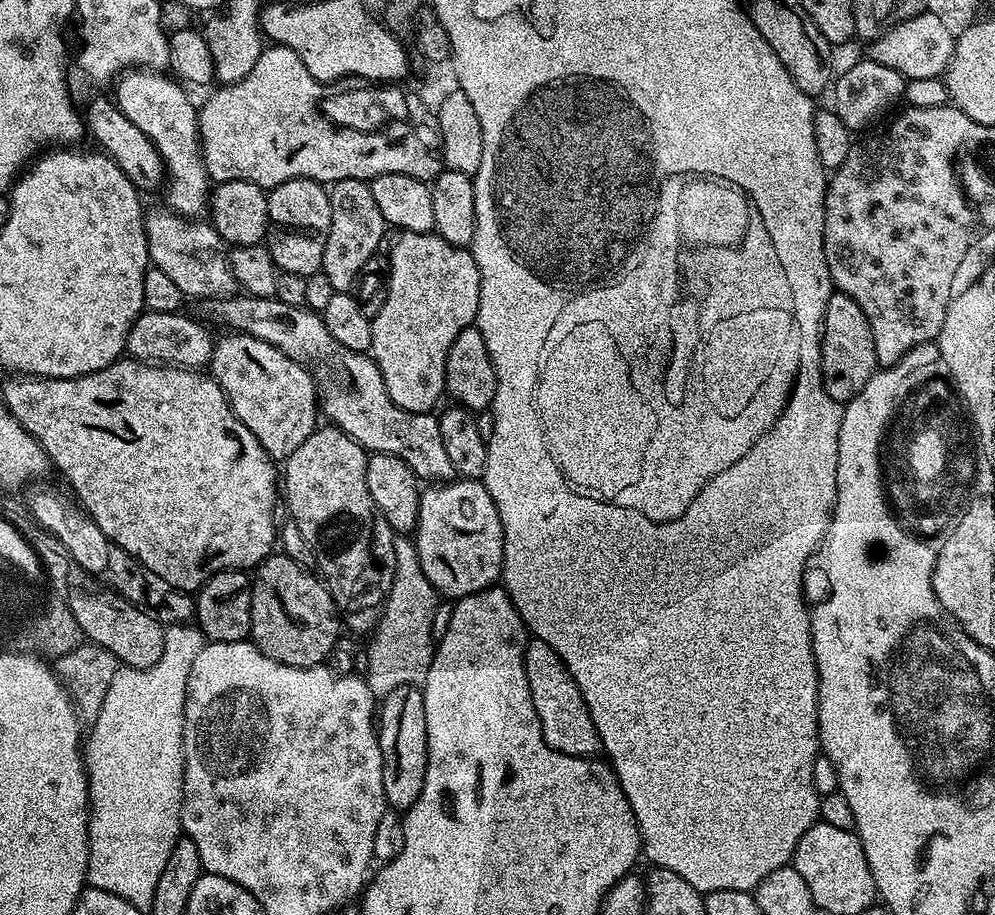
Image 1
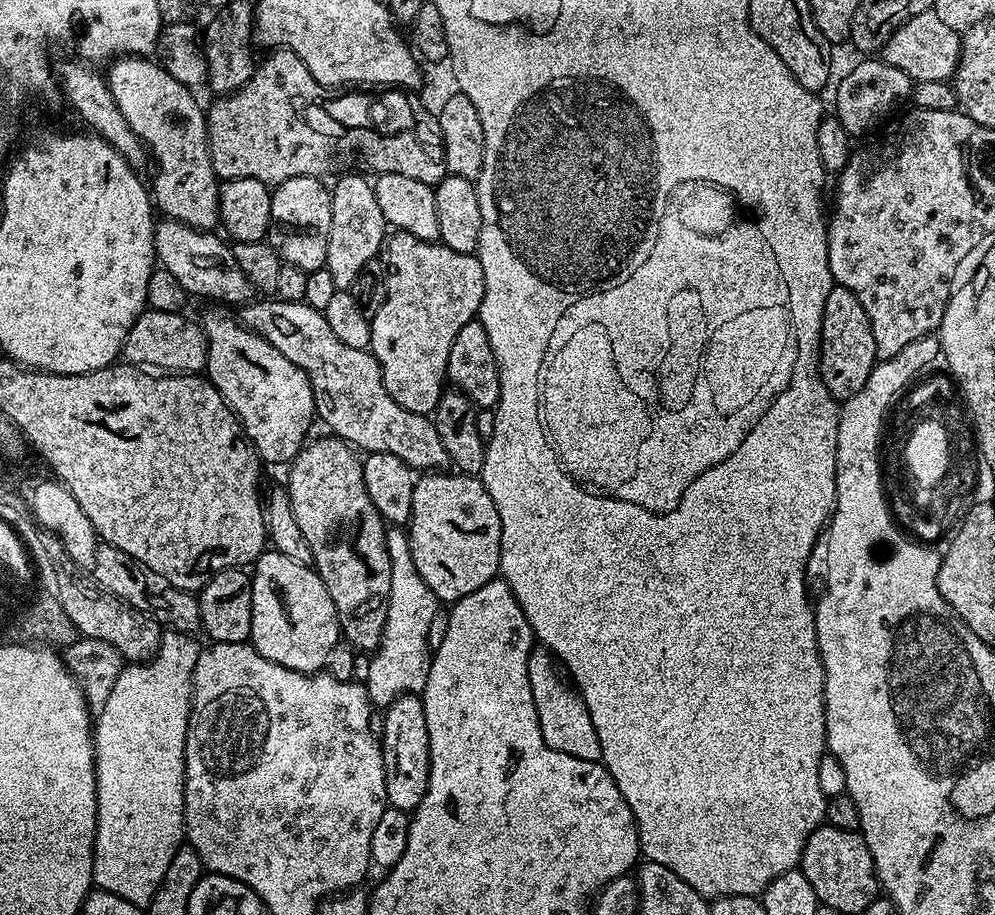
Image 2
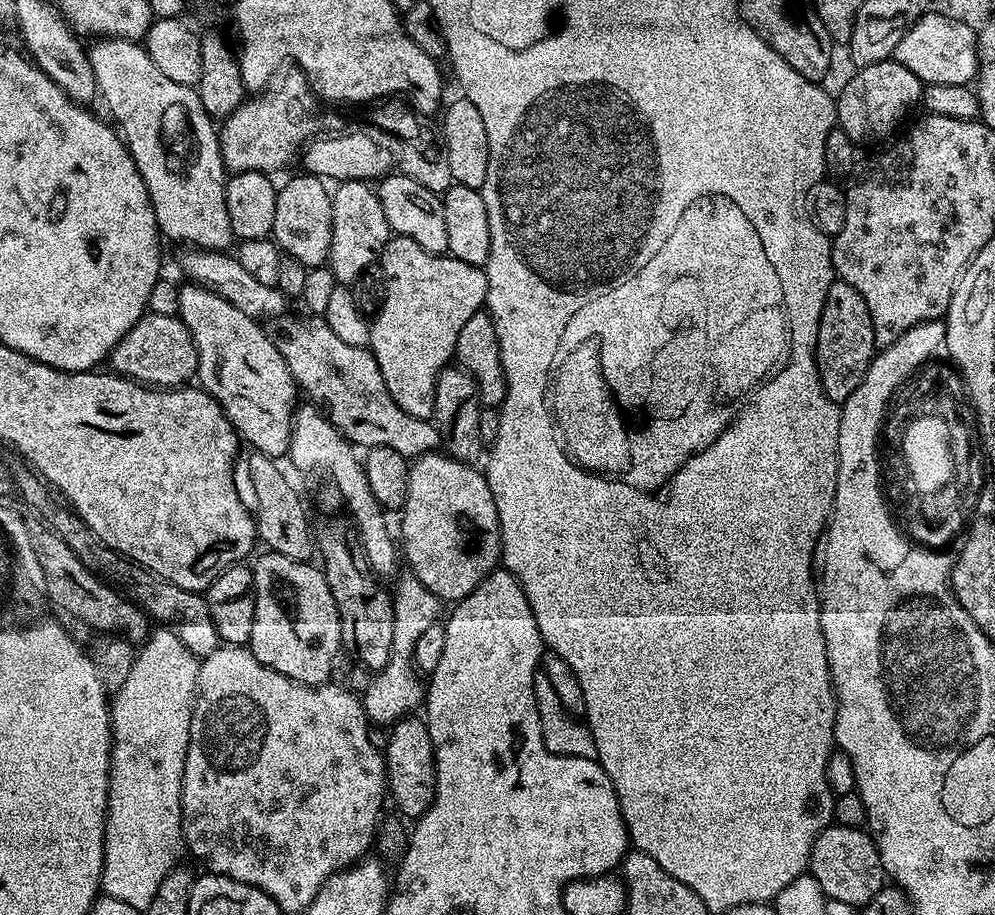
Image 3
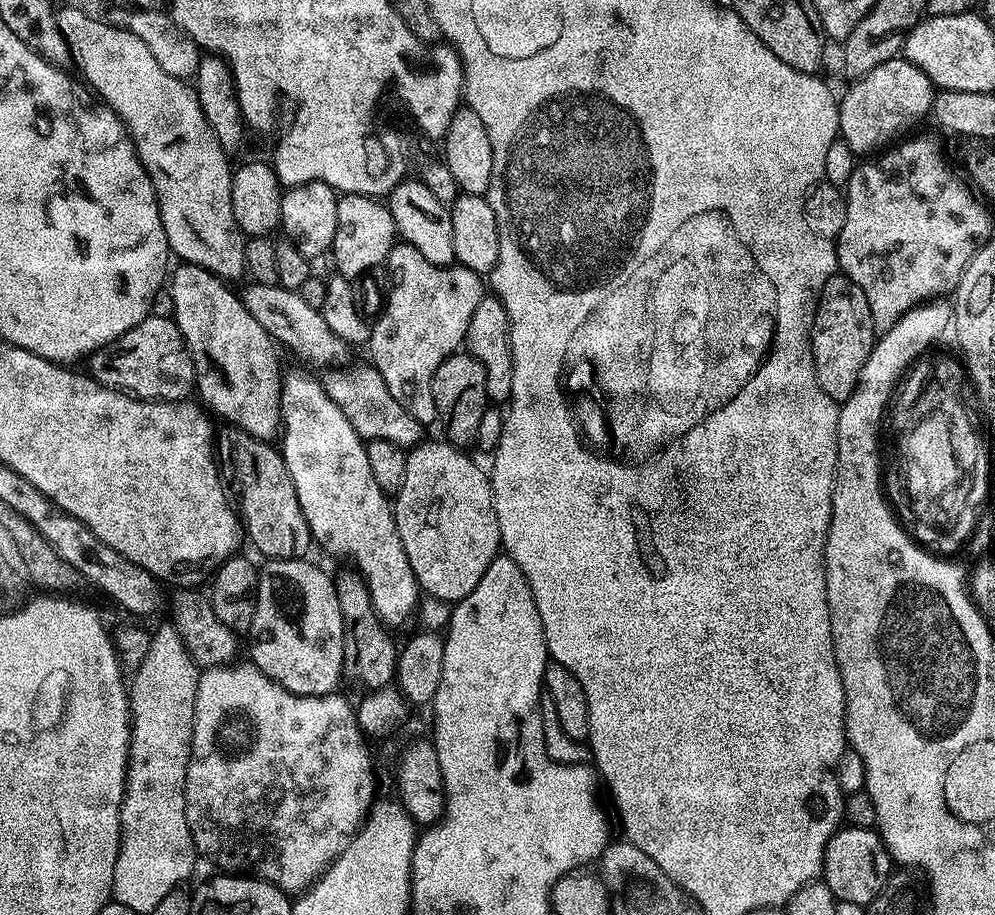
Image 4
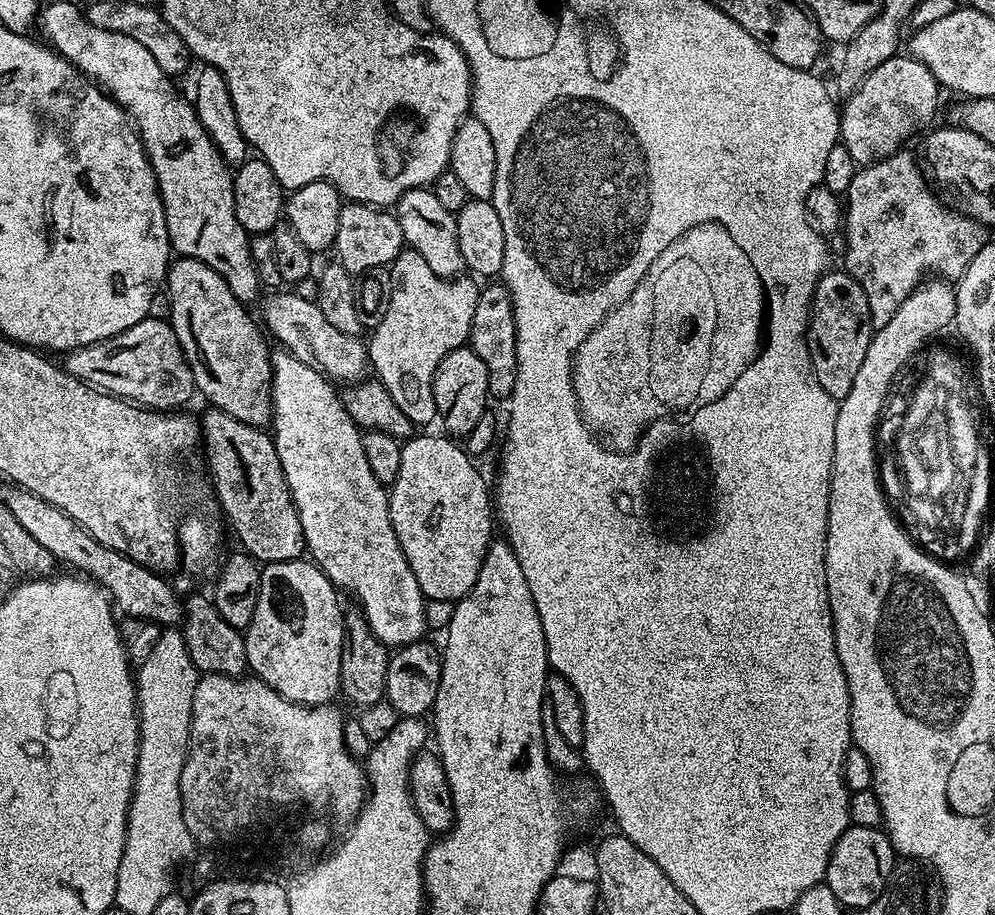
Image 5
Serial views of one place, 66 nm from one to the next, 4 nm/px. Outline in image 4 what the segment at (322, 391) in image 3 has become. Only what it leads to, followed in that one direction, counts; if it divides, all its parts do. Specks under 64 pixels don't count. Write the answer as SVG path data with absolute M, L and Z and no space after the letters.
M371 363L356 364L353 368L333 367L330 372L322 376L322 383L326 394L346 414L350 426L359 434L361 440L385 440L394 442L399 448L411 450L421 443L426 436L425 425L419 424L402 406L394 399L394 394L386 390L386 382L382 374L373 368Z

